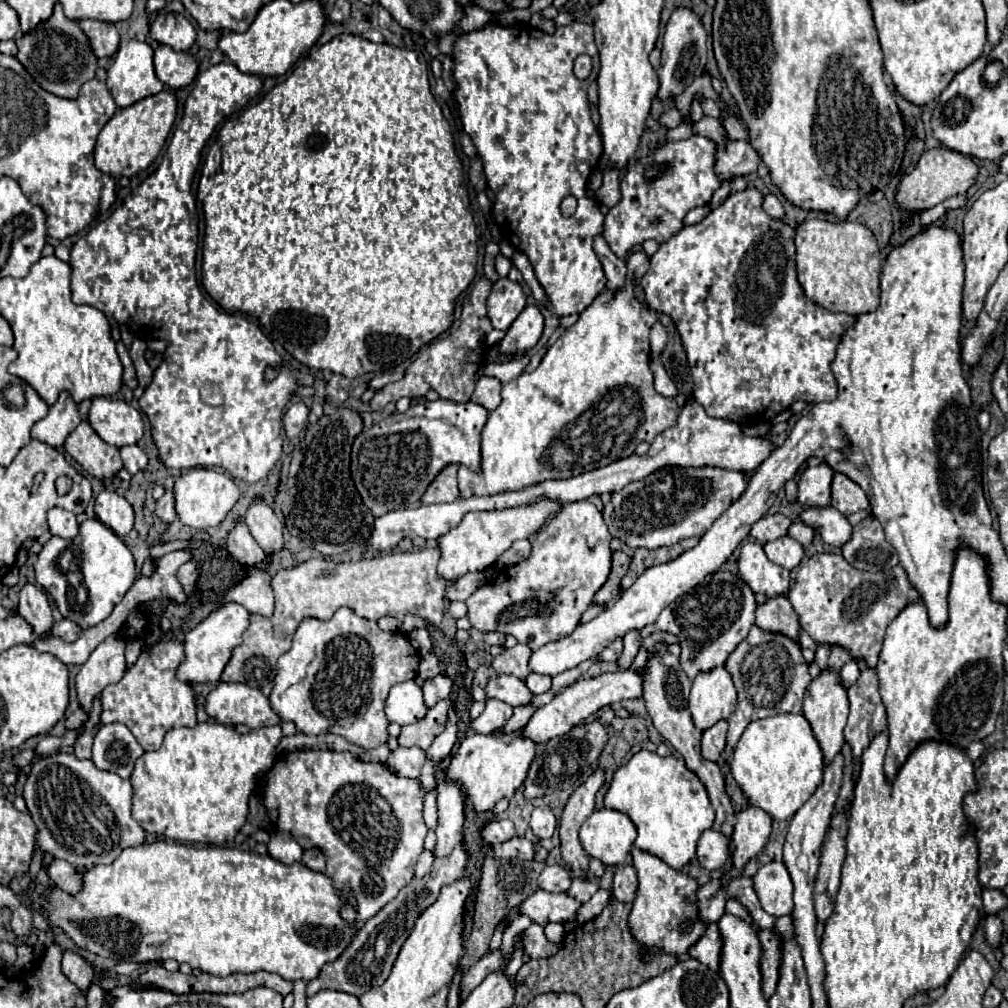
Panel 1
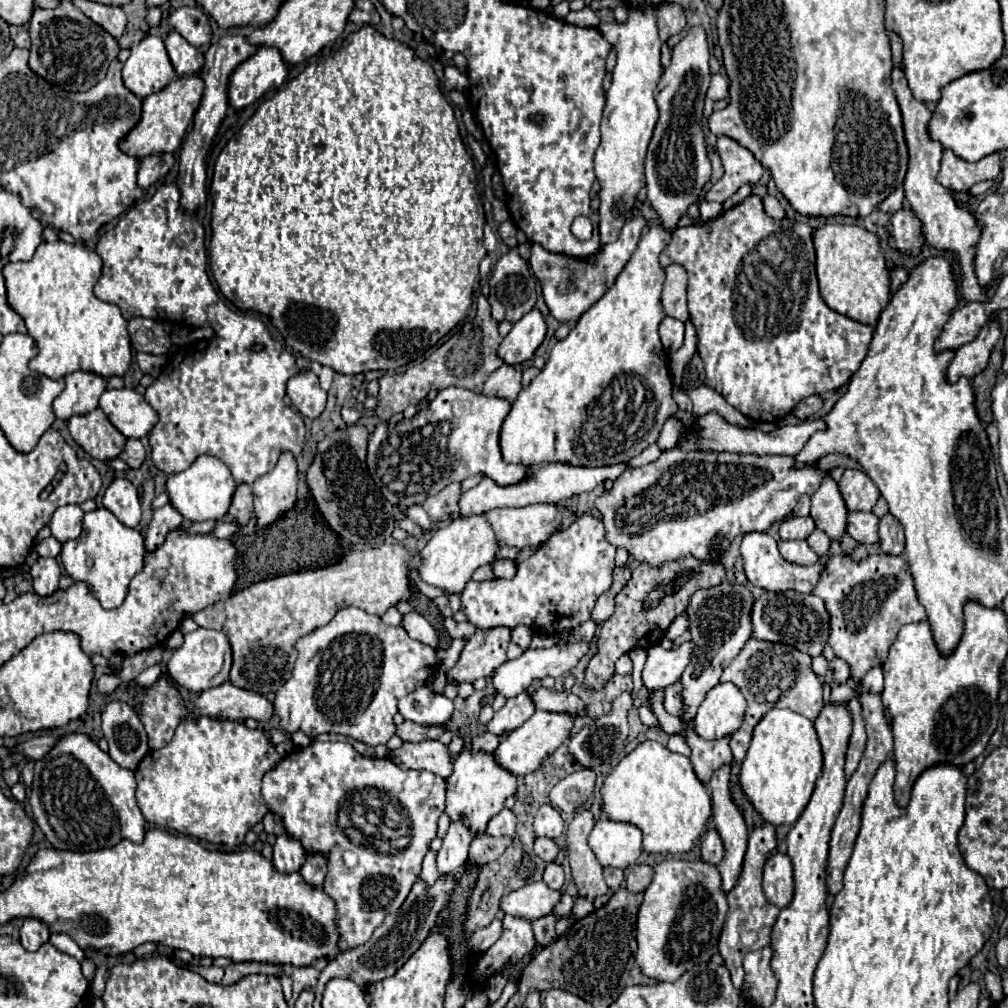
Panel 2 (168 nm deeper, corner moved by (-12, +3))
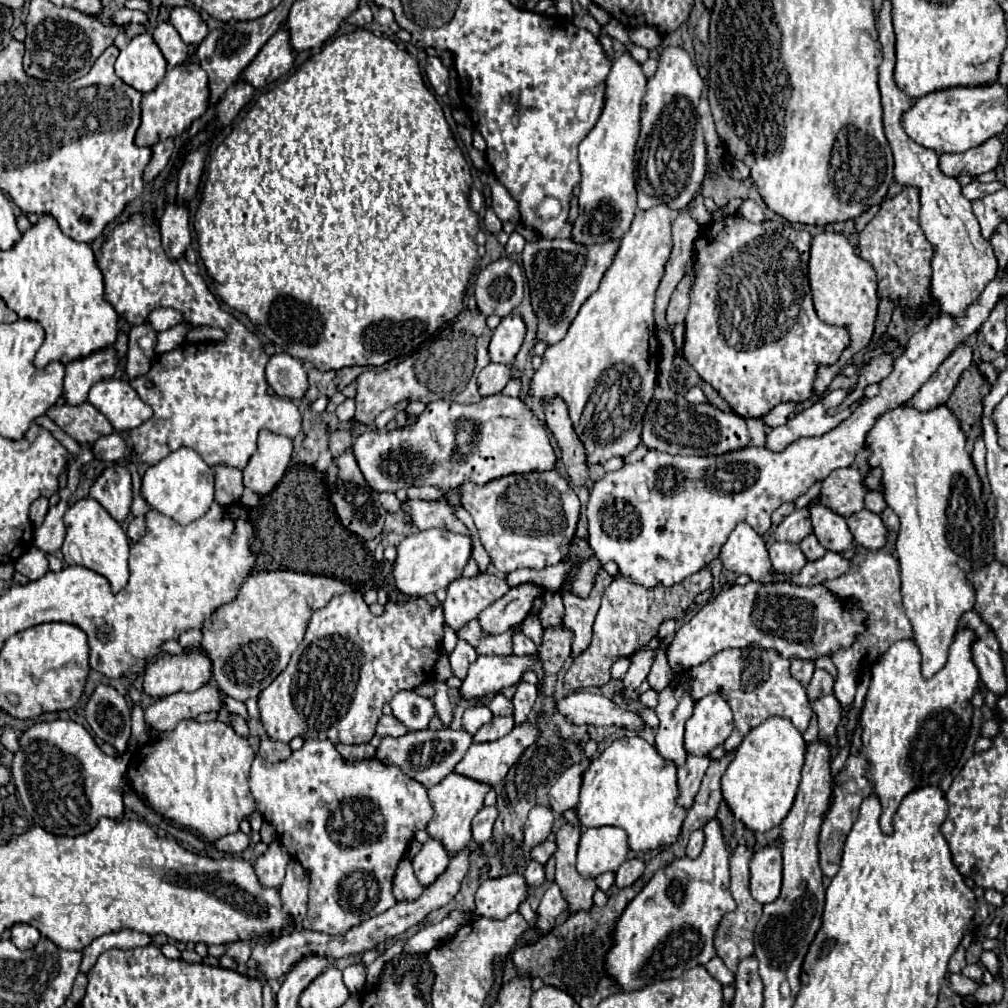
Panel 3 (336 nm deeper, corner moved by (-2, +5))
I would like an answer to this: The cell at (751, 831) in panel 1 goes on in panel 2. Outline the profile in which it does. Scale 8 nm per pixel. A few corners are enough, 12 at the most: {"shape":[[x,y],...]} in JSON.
{"shape":[[776,828],[748,838],[718,952],[738,990],[744,956],[770,944],[780,912],[762,892]]}

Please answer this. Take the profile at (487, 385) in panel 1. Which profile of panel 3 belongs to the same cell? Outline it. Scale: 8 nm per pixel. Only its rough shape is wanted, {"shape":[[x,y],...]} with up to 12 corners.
{"shape":[[490,362],[478,374],[482,396],[498,394],[510,380],[506,364]]}

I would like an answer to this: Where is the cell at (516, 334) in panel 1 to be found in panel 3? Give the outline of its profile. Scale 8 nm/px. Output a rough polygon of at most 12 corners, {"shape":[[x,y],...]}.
{"shape":[[504,316],[490,340],[490,360],[512,364],[526,326]]}

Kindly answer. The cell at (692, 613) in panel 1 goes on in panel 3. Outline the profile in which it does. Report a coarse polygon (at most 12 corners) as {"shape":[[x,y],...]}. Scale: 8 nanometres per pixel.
{"shape":[[676,674],[658,694],[656,750],[682,766],[694,700]]}

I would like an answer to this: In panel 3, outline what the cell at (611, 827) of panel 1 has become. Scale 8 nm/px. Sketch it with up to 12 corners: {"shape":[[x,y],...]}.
{"shape":[[618,826],[586,828],[576,868],[582,878],[616,872],[628,856]]}

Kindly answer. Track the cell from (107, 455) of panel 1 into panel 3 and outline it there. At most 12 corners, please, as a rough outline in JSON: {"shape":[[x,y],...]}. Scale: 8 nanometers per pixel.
{"shape":[[90,402],[56,404],[46,416],[80,444],[114,432]]}

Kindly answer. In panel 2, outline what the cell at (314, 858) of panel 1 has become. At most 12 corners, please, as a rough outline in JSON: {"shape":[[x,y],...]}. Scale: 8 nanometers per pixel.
{"shape":[[308,854],[300,868],[302,878],[322,886],[328,860],[322,854]]}

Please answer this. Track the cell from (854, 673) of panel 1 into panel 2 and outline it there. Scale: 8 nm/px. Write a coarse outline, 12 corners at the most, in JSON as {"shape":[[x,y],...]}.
{"shape":[[848,684],[832,688],[832,702],[848,702],[858,694],[856,688]]}

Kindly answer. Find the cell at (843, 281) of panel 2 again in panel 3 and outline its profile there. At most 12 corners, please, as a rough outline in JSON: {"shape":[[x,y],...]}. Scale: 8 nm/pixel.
{"shape":[[844,234],[812,240],[808,278],[818,318],[842,326],[844,366],[870,344],[874,268]]}

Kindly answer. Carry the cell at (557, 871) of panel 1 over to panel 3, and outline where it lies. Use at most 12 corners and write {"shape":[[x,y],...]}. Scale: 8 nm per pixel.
{"shape":[[532,860],[524,872],[532,888],[544,882],[544,866]]}

